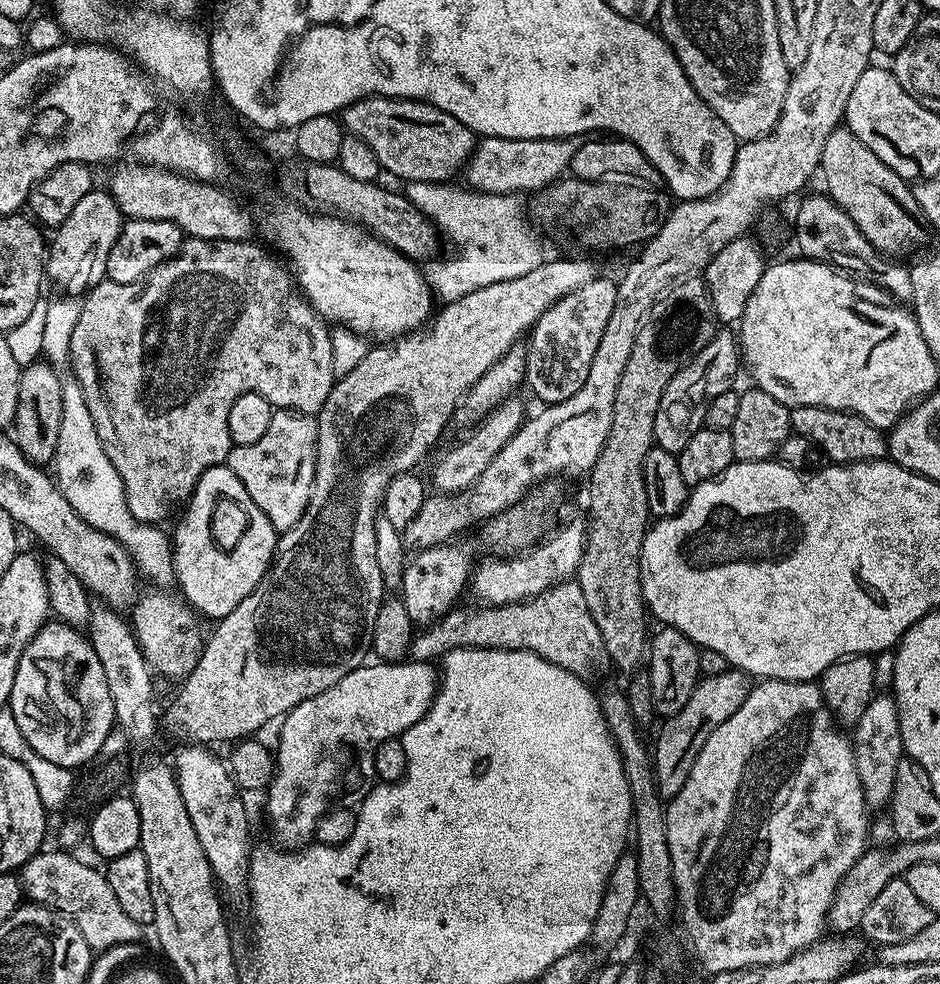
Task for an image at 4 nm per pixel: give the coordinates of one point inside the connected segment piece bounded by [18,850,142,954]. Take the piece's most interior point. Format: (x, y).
(58, 880)

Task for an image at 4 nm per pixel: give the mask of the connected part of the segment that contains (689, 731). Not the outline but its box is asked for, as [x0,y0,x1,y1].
[650,670,753,797]

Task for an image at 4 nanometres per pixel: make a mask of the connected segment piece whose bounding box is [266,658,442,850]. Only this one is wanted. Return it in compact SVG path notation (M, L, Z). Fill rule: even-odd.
M408 658L401 663L368 662L353 670L350 674L346 674L346 678L334 682L334 686L330 686L330 690L322 690L322 694L314 694L314 698L306 698L306 702L302 702L298 706L291 708L279 725L279 727L281 726L280 741L274 744L276 773L273 774L272 783L269 784L266 789L266 795L268 795L268 824L272 827L273 834L276 835L275 843L288 850L303 849L305 845L315 837L316 823L321 820L331 808L359 805L360 801L363 800L374 787L374 781L376 780L374 754L378 750L378 746L382 746L382 742L386 742L387 740L395 740L403 737L405 732L409 732L410 726L420 723L423 716L428 714L441 683L442 680L438 675L437 665L426 660L413 660Z

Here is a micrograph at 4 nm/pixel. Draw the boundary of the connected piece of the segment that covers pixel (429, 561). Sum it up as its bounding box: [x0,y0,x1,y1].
[398,542,474,630]

